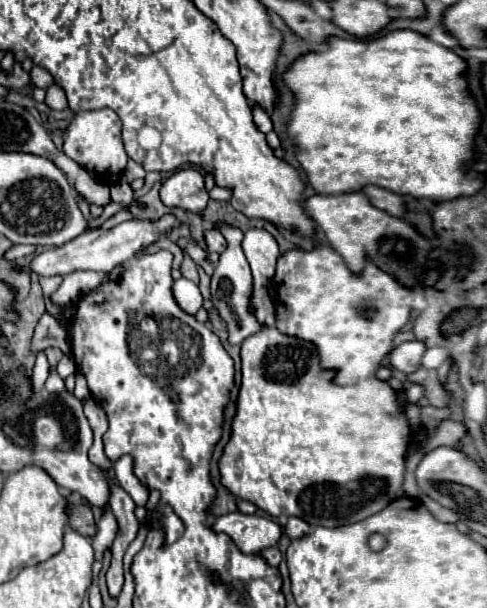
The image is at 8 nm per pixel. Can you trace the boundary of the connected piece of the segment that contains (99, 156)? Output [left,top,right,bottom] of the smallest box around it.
[62,110,128,182]

